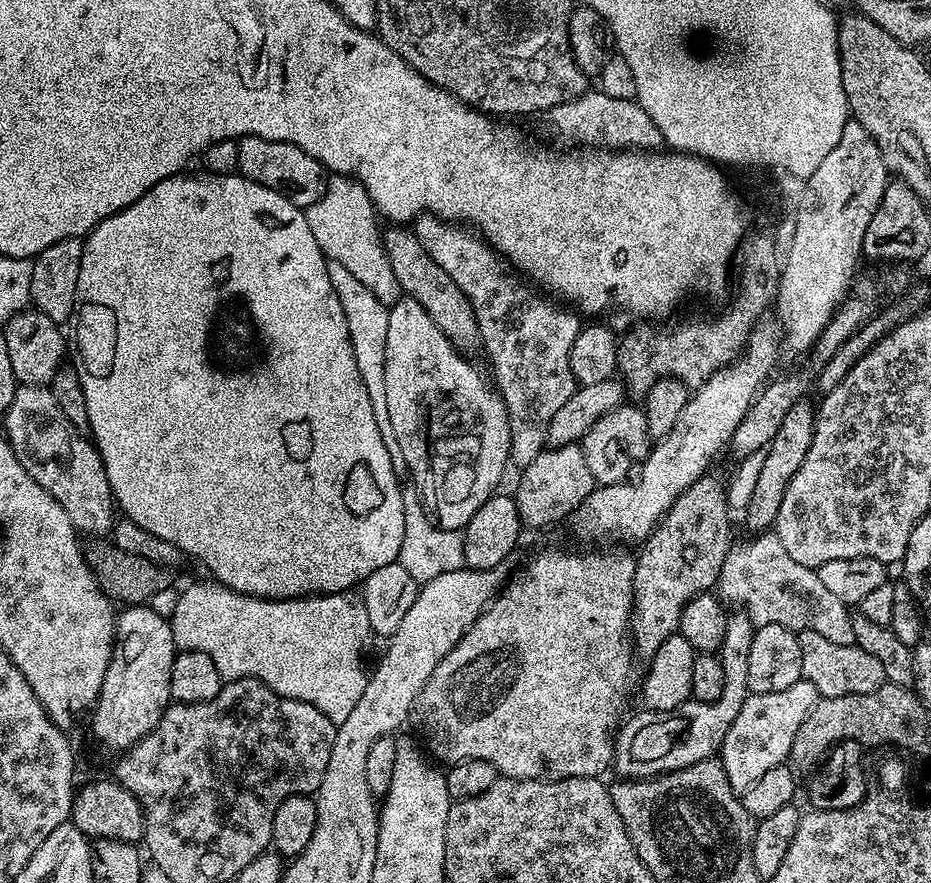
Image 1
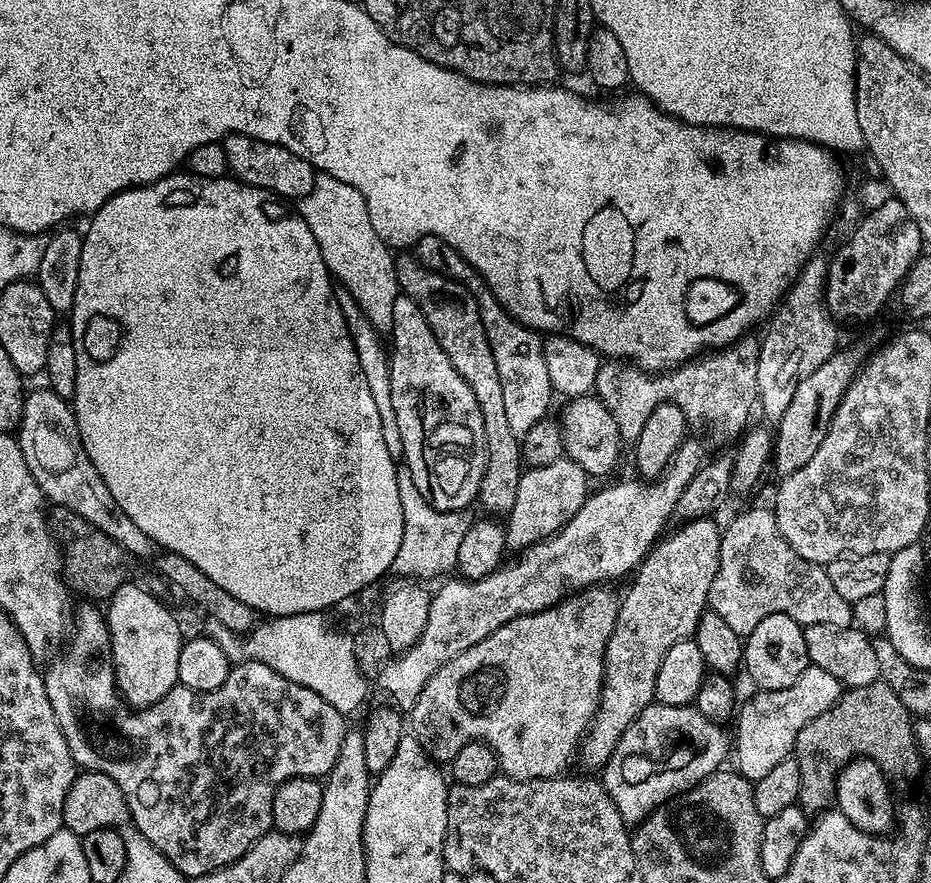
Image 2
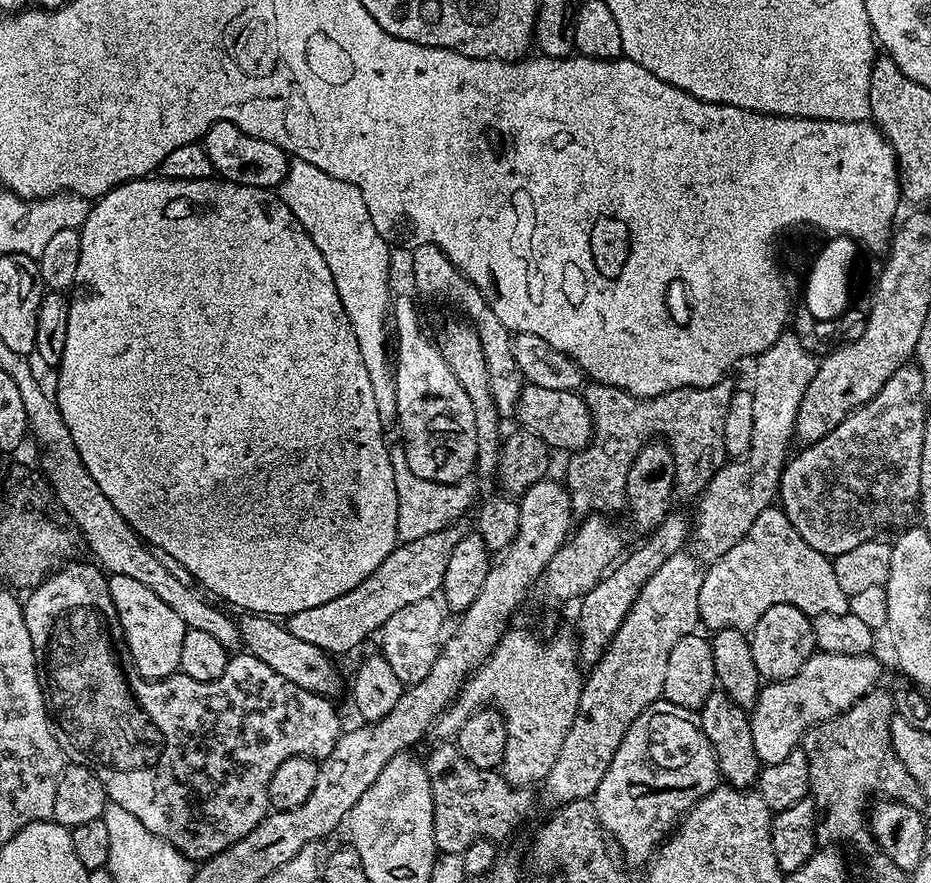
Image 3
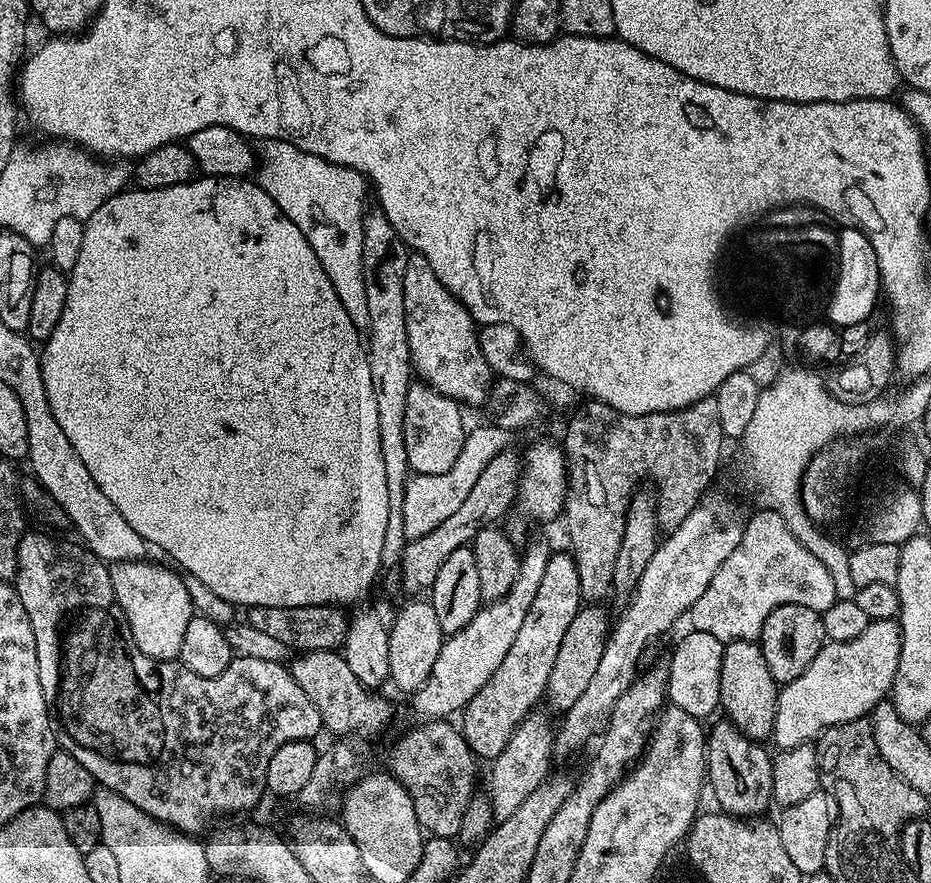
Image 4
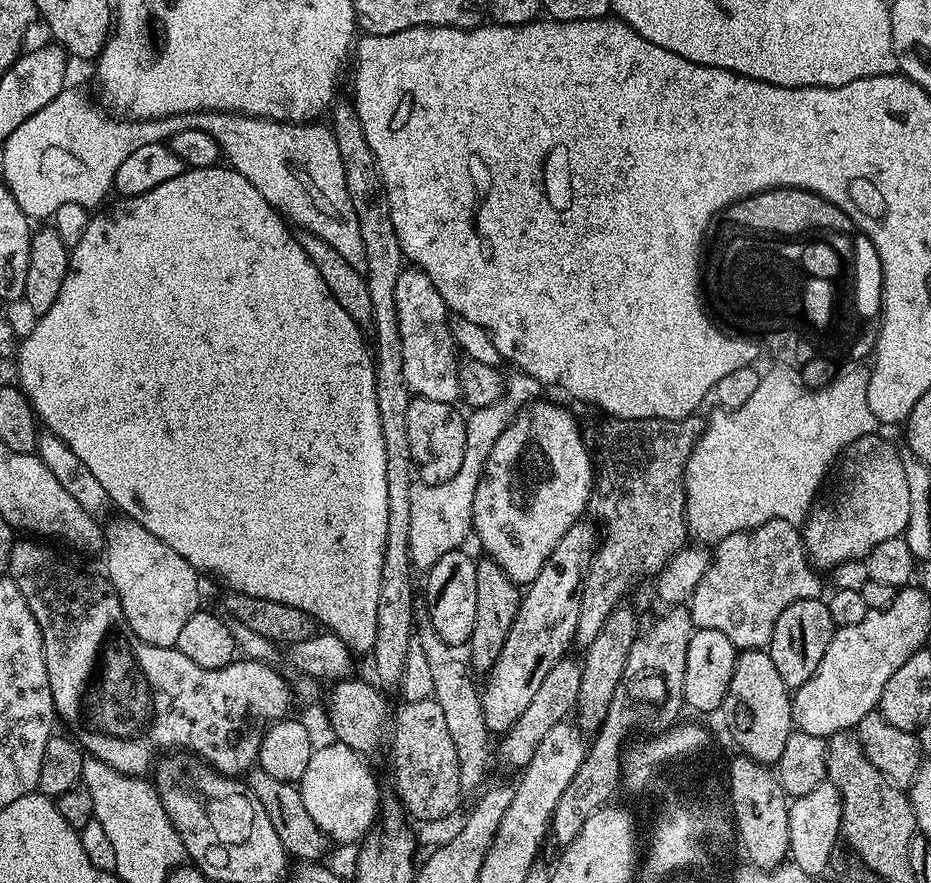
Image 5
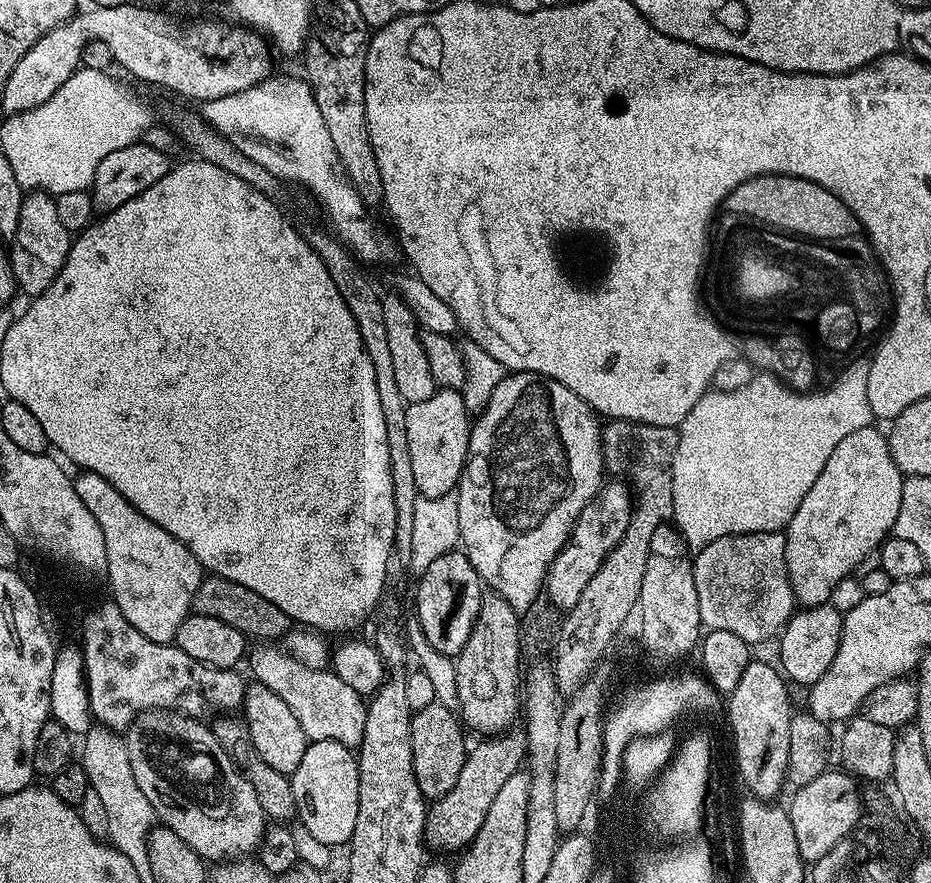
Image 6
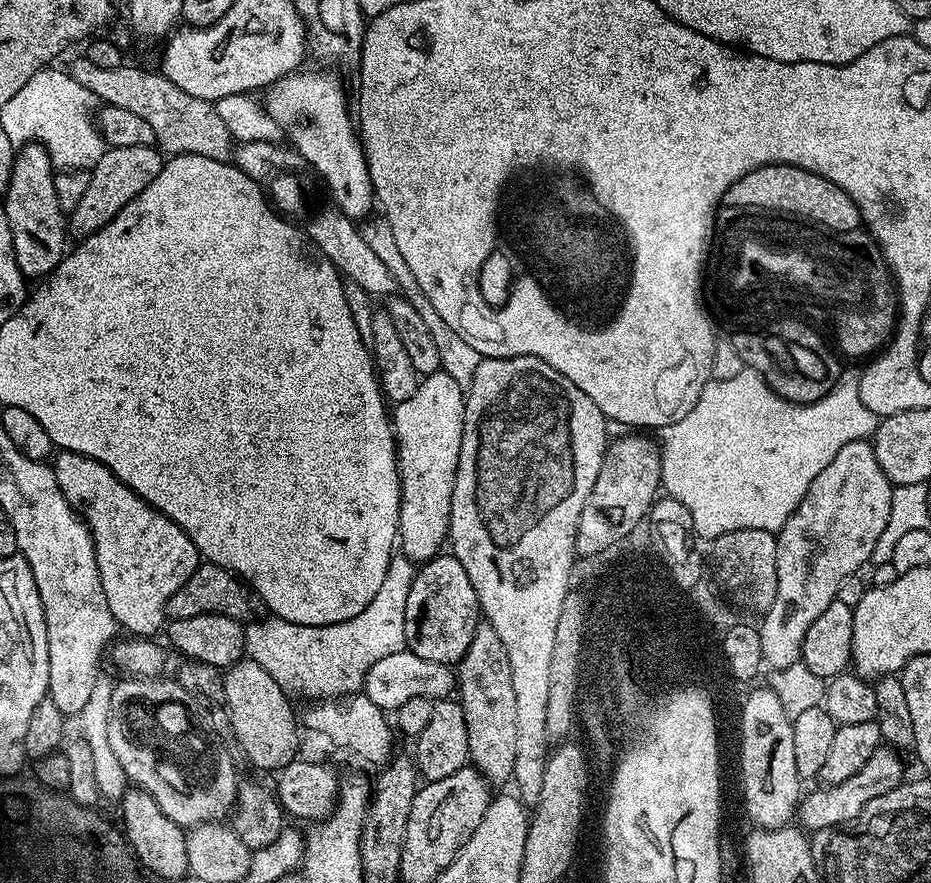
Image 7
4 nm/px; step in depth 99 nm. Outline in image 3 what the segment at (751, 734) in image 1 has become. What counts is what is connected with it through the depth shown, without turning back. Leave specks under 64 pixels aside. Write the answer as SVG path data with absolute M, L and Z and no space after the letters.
M817 650L794 678L765 683L750 709L754 750L758 750L761 765L782 762L786 754L801 747L804 735L814 725L842 714L854 706L858 698L877 687L881 683L880 664L874 657L872 654L854 656Z

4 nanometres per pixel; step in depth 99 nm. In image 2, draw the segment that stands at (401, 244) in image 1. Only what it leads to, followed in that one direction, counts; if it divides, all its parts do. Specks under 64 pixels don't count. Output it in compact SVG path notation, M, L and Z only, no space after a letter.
M400 254L395 257L396 287L410 298L422 310L426 326L434 330L438 346L450 358L450 366L462 374L466 386L478 401L478 410L482 410L482 430L486 430L486 470L482 474L478 504L488 514L507 514L514 506L514 494L518 494L518 482L522 471L520 454L521 437L510 430L506 415L506 406L502 395L502 382L498 382L498 365L494 362L494 350L486 338L486 326L482 326L480 307L472 292L456 280L451 280L441 272L430 270L412 254Z

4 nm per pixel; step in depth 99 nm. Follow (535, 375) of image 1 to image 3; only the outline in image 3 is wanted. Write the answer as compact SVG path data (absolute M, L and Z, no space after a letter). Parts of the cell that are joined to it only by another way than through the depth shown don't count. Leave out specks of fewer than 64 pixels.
M417 244L412 252L412 280L416 288L424 296L432 300L445 300L457 308L457 313L470 318L471 324L476 327L478 338L482 342L482 350L486 354L486 370L490 374L490 390L494 394L494 402L498 406L501 417L508 418L515 413L516 403L526 383L523 374L518 370L518 362L514 362L512 353L513 333L502 322L498 322L494 310L490 310L488 299L446 258L446 254L433 244Z

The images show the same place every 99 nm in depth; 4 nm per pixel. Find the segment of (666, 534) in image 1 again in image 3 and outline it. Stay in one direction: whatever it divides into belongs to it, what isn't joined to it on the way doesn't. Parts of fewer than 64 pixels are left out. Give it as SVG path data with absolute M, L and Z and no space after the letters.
M681 550L659 566L650 580L642 586L633 606L626 614L625 620L618 627L608 644L608 648L601 654L596 664L591 665L584 685L578 698L578 714L562 741L562 750L558 750L558 758L554 758L554 766L550 766L550 774L542 781L544 796L552 806L569 804L575 800L586 800L595 796L602 778L606 778L606 770L610 770L610 762L614 762L614 750L622 746L622 738L626 730L655 700L661 699L666 686L666 665L670 662L670 650L678 638L686 638L697 631L700 624L698 614L698 590L702 590L705 569L701 561L691 551Z

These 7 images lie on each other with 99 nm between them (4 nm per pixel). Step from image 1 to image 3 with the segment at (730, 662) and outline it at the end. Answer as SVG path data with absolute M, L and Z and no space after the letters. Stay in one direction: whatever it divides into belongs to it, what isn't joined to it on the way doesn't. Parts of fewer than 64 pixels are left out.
M661 698L634 718L622 738L622 746L614 750L614 762L610 762L610 770L606 770L606 778L602 778L591 802L596 807L600 827L611 837L615 847L624 851L627 863L644 866L680 823L684 813L720 783L716 755L697 713Z

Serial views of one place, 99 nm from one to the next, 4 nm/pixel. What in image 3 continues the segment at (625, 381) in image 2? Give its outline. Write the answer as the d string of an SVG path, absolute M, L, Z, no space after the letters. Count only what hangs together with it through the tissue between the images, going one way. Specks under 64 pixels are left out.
M725 378L709 388L679 388L666 394L646 397L631 396L626 390L614 386L585 383L582 395L592 419L592 441L579 452L573 452L567 457L568 469L565 470L564 476L562 475L563 483L572 499L573 513L577 517L587 518L593 514L612 514L608 512L616 512L619 508L621 511L626 504L626 474L630 474L630 466L634 463L634 458L638 458L638 450L642 450L642 446L657 438L668 445L674 458L675 495L699 497L710 478L714 478L714 474L718 474L718 470L729 459L722 428L726 426L726 410L730 406L734 391L734 385L730 381L731 379Z

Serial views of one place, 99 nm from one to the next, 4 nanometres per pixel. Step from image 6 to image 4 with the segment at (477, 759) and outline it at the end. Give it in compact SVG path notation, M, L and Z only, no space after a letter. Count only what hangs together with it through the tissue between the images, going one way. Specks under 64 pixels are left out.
M598 604L582 606L570 622L569 629L562 636L562 643L558 648L558 655L554 660L545 692L547 699L552 699L552 708L557 714L568 712L570 706L574 706L578 698L582 698L587 683L594 678L594 673L598 670L602 650L605 649L605 642L610 631L610 618L608 620L600 607L602 606Z

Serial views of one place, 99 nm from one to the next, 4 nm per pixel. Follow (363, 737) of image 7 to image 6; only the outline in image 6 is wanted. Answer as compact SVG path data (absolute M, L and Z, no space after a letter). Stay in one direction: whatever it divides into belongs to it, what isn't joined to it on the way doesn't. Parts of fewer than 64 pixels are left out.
M270 642L257 643L246 656L252 677L257 683L278 694L286 706L294 711L294 718L301 723L302 732L310 742L336 741L351 748L359 747L365 730L365 699L351 689L342 678L329 669L314 669L298 662L283 647Z

